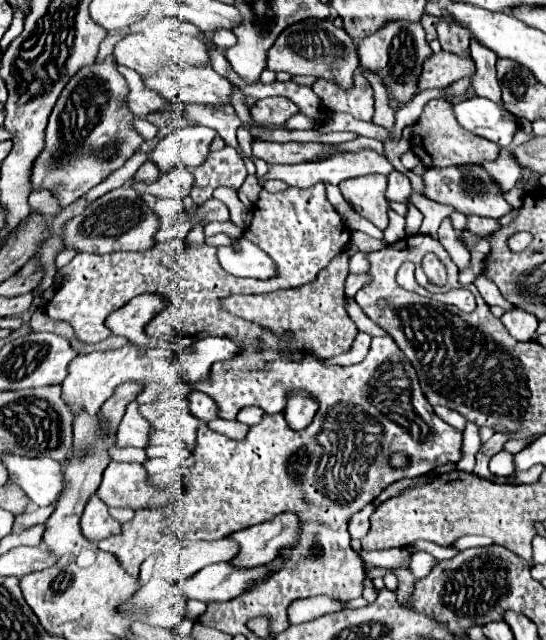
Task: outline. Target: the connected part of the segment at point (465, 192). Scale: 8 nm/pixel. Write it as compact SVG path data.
M448 166L448 168L430 168L422 176L424 190L422 194L434 202L450 204L462 214L478 214L488 218L502 218L512 208L504 200L504 196L498 192L494 182L490 180L488 172L482 166Z

